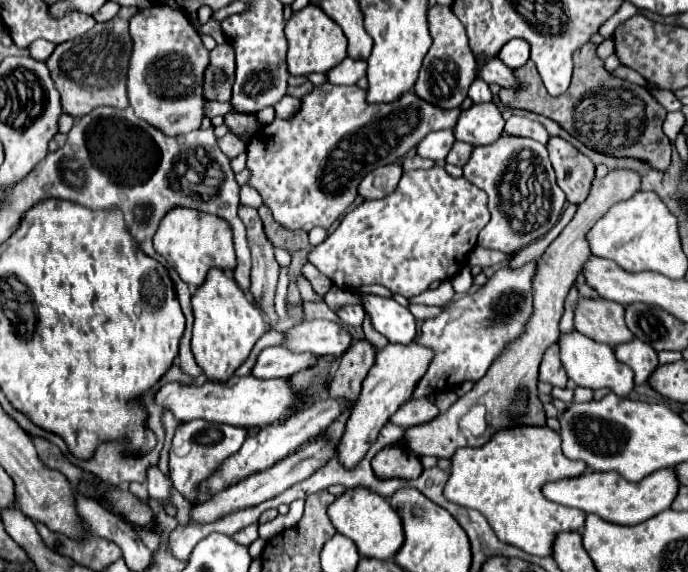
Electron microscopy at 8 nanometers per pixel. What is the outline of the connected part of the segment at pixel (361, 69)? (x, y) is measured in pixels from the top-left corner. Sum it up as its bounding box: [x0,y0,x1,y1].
[328,57,366,85]

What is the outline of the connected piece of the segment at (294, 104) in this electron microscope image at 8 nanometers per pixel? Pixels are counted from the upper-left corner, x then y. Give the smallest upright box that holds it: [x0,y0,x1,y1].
[274,95,298,119]

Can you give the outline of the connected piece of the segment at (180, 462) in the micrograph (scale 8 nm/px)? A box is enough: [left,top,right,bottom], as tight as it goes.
[170,421,248,505]

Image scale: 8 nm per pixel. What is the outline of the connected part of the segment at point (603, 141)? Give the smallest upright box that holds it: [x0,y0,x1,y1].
[500,43,670,169]

